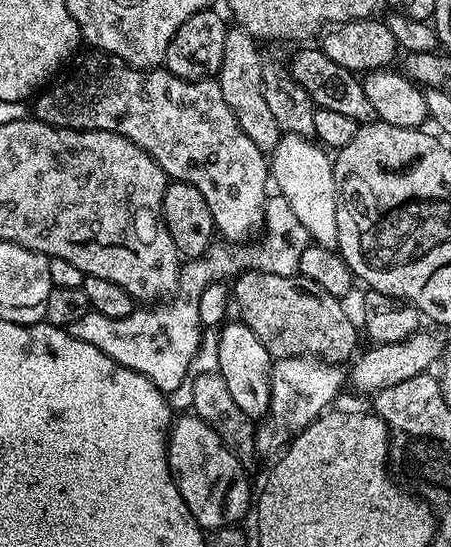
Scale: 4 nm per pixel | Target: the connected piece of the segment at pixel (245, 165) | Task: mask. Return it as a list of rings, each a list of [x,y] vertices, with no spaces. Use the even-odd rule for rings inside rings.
[[[81,52],[67,68],[57,72],[35,98],[35,120],[59,129],[97,129],[130,139],[145,149],[172,181],[190,183],[206,195],[210,215],[214,215],[216,231],[221,238],[237,243],[247,242],[252,229],[259,230],[264,223],[264,207],[270,193],[270,161],[262,150],[254,147],[250,135],[242,131],[234,111],[226,99],[222,99],[219,80],[187,81],[163,67],[135,69],[124,61],[110,59],[107,53],[87,52]]]

